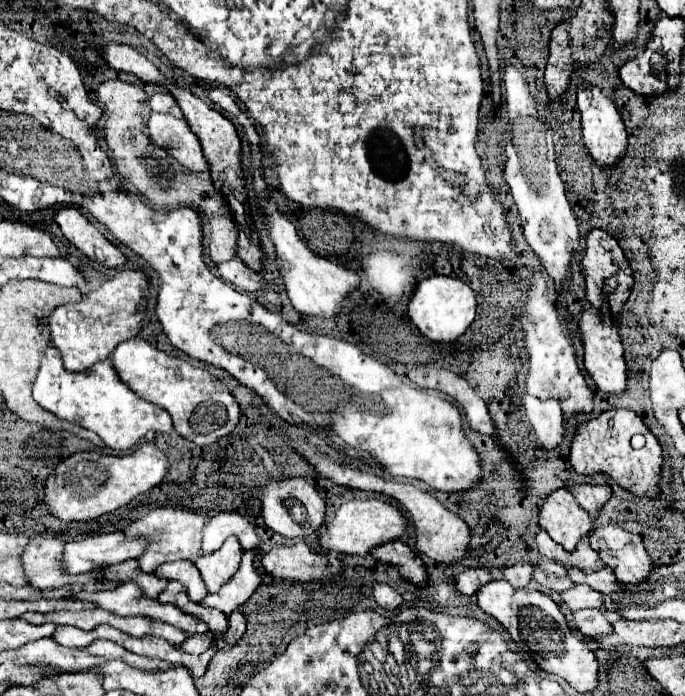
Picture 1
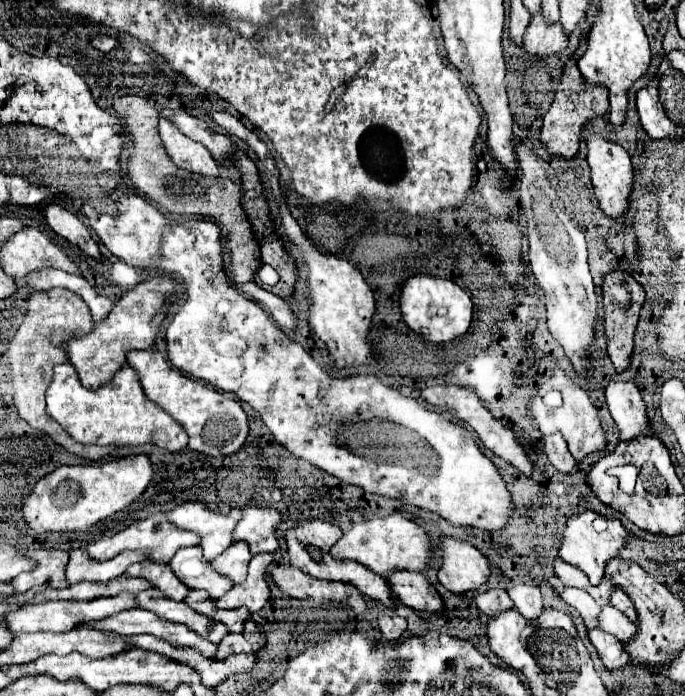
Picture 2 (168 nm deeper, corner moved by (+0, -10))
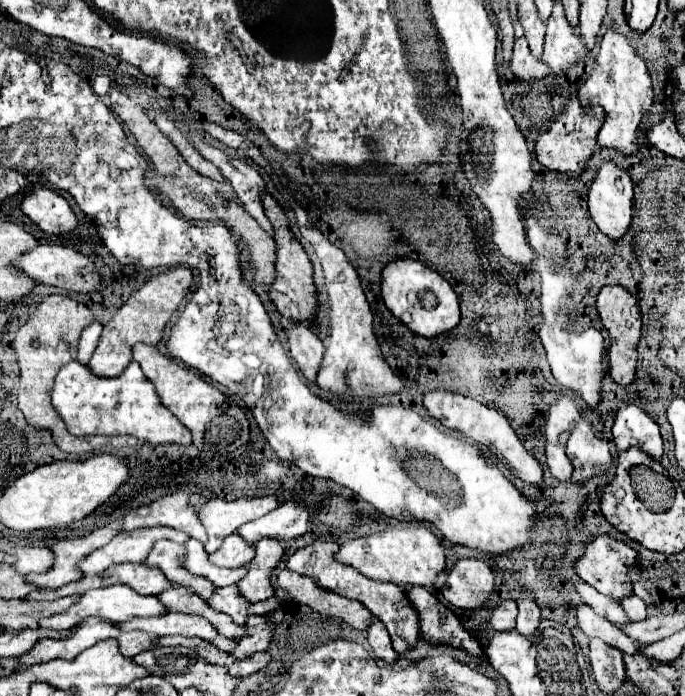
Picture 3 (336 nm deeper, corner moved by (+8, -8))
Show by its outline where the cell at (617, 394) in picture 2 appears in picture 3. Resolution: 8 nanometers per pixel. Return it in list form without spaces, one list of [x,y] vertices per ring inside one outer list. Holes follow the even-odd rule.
[[[622,405],[616,413],[616,421],[612,427],[614,443],[618,451],[626,451],[634,445],[640,445],[654,461],[662,457],[662,437],[658,425],[636,405]]]

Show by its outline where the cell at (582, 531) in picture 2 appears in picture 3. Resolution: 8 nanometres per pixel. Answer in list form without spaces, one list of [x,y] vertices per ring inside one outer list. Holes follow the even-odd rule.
[[[600,535],[586,547],[584,557],[578,559],[576,573],[584,583],[592,585],[602,595],[608,595],[614,601],[622,601],[624,597],[632,595],[632,581],[630,581],[628,569],[636,565],[638,565],[638,553],[634,549],[630,549],[626,543],[616,541],[608,535]]]

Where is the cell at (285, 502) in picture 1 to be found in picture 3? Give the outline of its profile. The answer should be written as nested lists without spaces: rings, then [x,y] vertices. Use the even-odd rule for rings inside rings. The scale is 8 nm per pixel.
[[[316,539],[312,545],[298,549],[294,555],[288,557],[286,565],[290,571],[296,571],[300,575],[310,577],[318,587],[338,593],[342,597],[348,599],[358,599],[374,617],[378,617],[392,639],[392,647],[402,655],[406,649],[412,649],[418,645],[420,641],[420,621],[418,621],[418,613],[412,607],[412,603],[408,601],[406,593],[402,587],[394,585],[394,583],[382,583],[382,581],[372,581],[368,577],[364,577],[362,573],[358,573],[354,567],[342,565],[334,559],[334,551],[338,551],[338,543],[336,541],[320,541]]]

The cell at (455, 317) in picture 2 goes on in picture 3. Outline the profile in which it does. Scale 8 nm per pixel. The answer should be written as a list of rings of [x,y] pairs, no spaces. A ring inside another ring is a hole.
[[[396,259],[392,263],[388,263],[382,269],[382,279],[380,279],[380,287],[382,287],[382,299],[386,303],[386,307],[392,311],[394,317],[398,317],[410,331],[422,335],[422,337],[436,337],[444,331],[450,331],[458,325],[460,321],[460,305],[458,305],[458,295],[454,293],[452,285],[438,275],[434,269],[430,269],[426,263],[422,261],[414,261],[414,259]],[[422,289],[430,289],[434,291],[434,295],[438,297],[438,307],[426,311],[420,305],[418,293]]]

